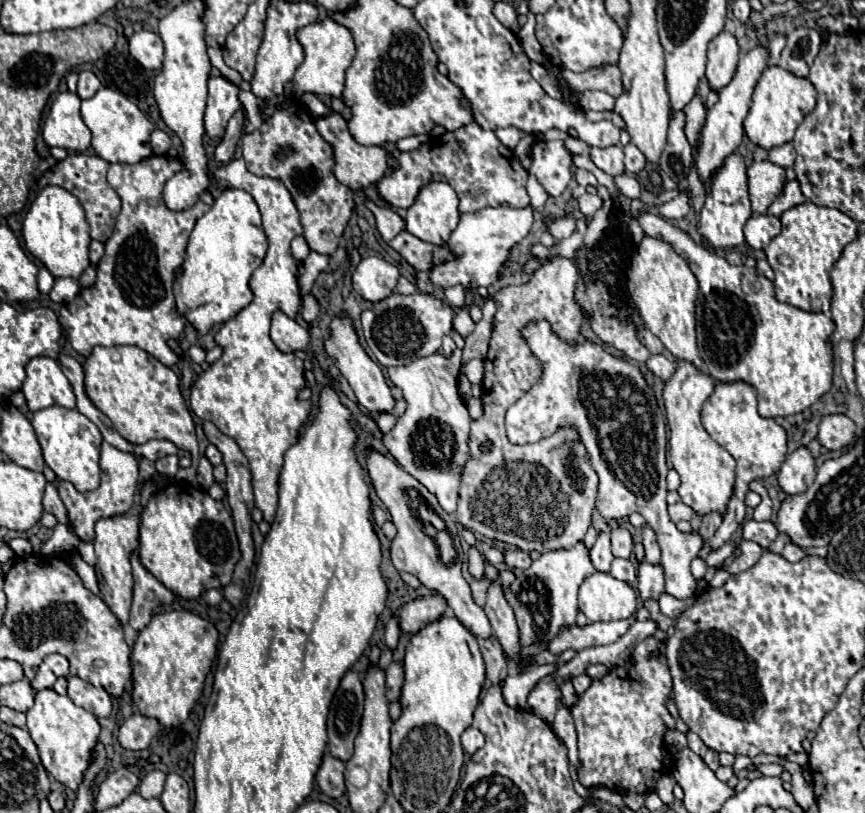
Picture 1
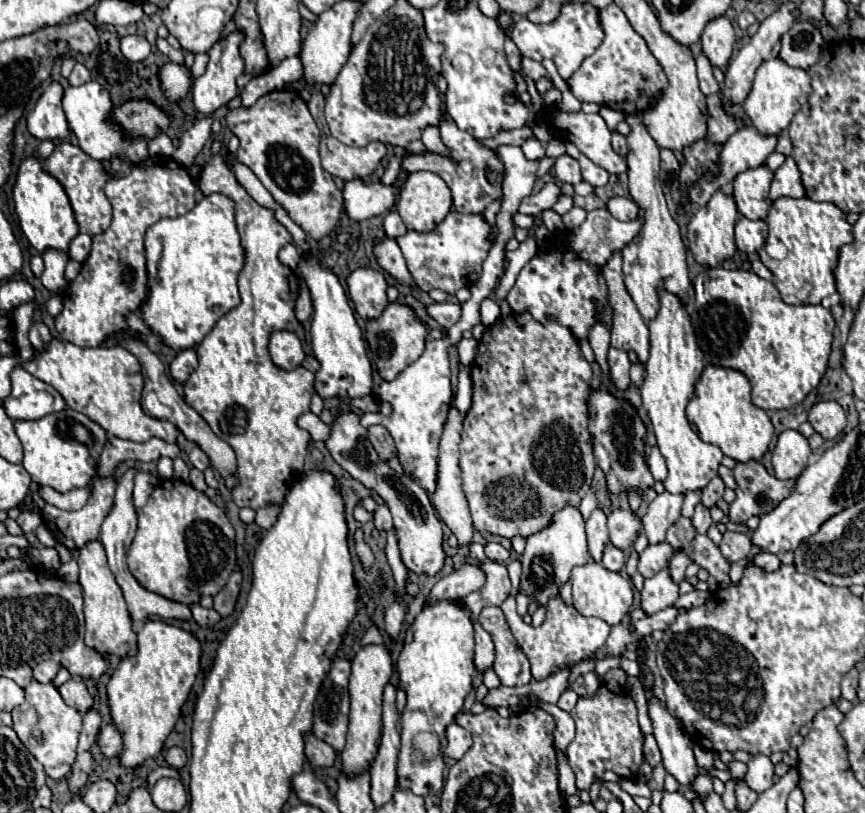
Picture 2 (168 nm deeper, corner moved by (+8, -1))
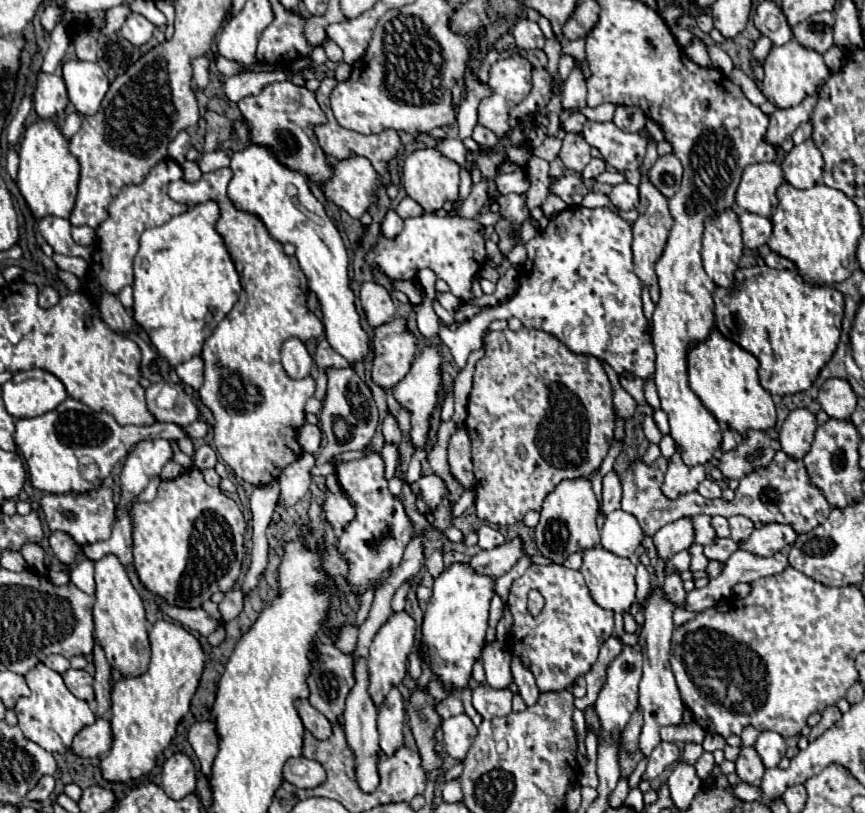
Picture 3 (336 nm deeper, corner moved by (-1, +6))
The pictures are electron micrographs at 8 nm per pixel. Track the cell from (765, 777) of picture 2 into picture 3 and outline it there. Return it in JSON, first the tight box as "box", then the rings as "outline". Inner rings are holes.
{"box":[754,732,786,768],"outline":[[[760,732],[756,744],[754,744],[758,756],[762,758],[764,768],[776,768],[778,762],[786,754],[786,744],[784,738],[776,732]]]}

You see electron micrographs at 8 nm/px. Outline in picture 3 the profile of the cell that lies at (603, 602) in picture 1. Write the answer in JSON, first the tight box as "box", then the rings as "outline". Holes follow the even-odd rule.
{"box":[580,548,636,612],"outline":[[[592,548],[592,550],[584,552],[584,562],[582,562],[580,572],[582,572],[584,580],[586,580],[586,586],[590,590],[592,600],[600,608],[606,608],[606,610],[612,610],[612,612],[630,610],[630,606],[636,600],[636,582],[634,582],[636,566],[628,558],[614,556],[604,548]]]}

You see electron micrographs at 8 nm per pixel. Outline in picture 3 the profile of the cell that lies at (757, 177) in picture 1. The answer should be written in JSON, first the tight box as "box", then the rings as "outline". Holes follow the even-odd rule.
{"box":[736,162,784,218],"outline":[[[778,162],[750,164],[742,172],[740,186],[736,190],[736,204],[752,214],[770,218],[778,206],[776,190],[784,182]]]}

